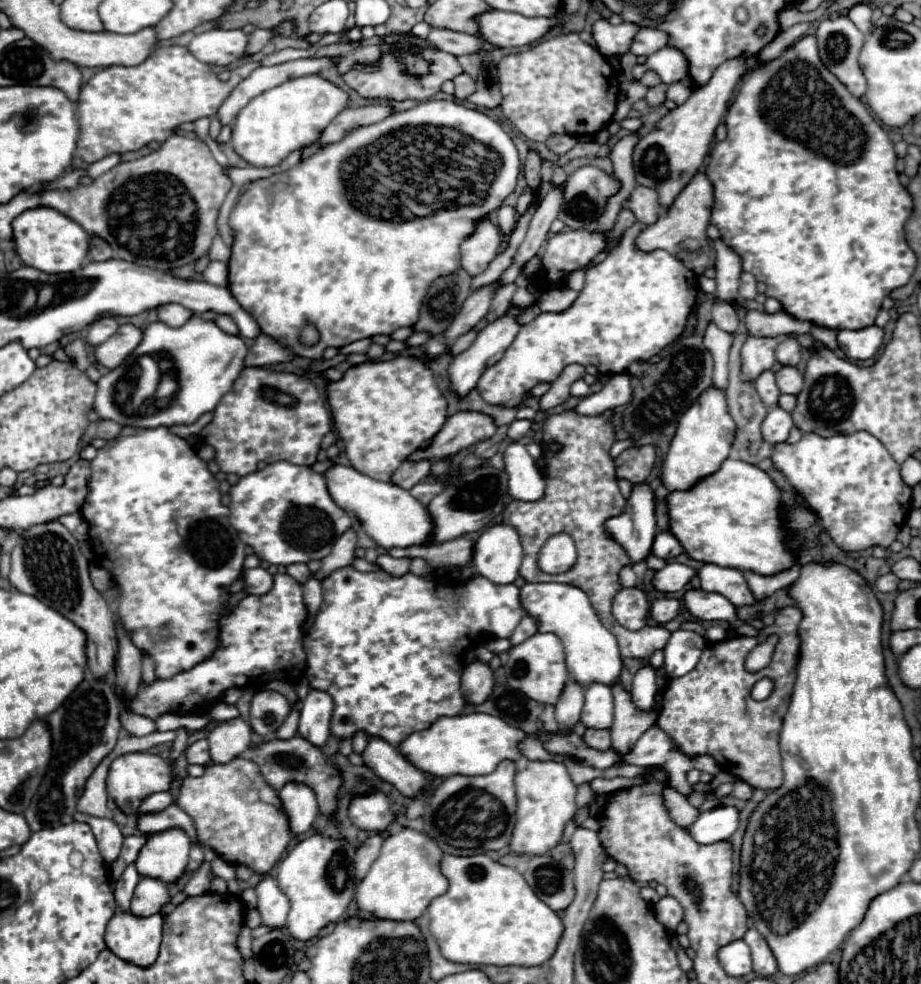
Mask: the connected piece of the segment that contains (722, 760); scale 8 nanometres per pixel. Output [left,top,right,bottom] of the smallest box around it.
[657,606,803,790]

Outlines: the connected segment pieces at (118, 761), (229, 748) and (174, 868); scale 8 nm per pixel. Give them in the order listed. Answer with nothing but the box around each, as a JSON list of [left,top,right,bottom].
[[107,752,171,816],[207,716,251,764],[135,828,191,882]]

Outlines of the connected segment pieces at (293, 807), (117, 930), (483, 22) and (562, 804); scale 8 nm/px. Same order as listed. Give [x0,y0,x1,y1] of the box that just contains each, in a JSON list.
[[279,782,319,834],[105,912,163,966],[479,10,561,48],[511,760,575,854]]

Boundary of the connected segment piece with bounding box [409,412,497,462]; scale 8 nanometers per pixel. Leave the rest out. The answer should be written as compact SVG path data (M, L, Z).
M457 412L447 418L445 426L435 434L427 448L415 450L413 454L409 454L409 458L411 462L419 462L419 458L439 460L445 456L453 456L465 448L475 446L481 440L491 438L495 430L495 424L485 414Z

